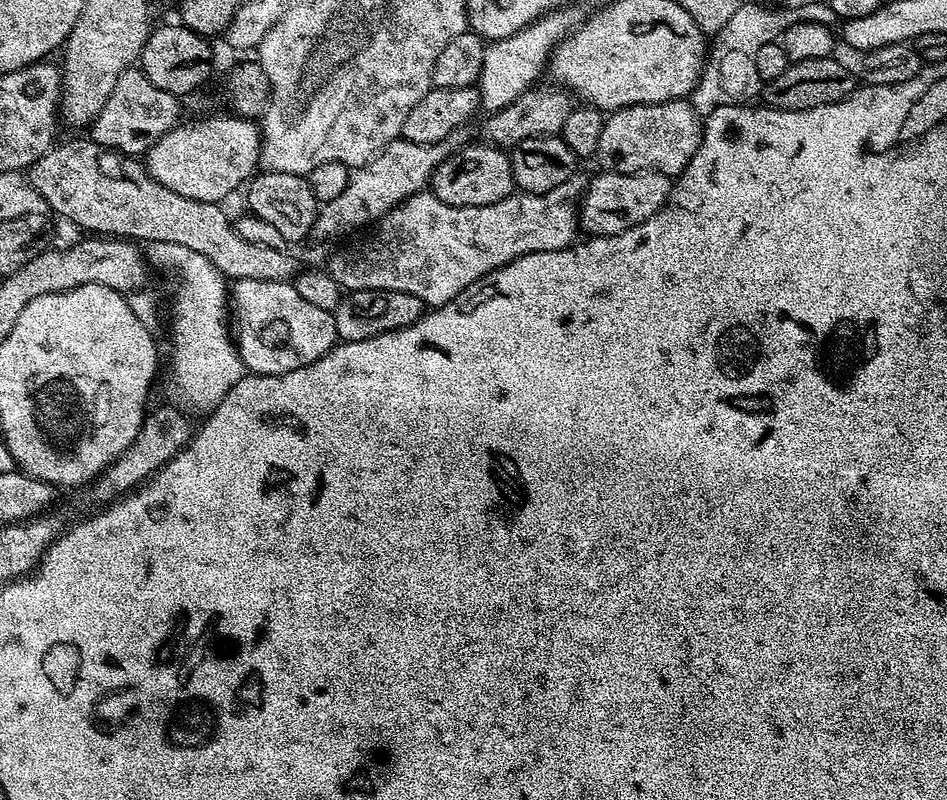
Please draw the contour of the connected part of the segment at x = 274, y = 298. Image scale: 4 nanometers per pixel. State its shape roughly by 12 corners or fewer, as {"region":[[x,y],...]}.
{"region":[[237,280],[230,335],[258,376],[318,362],[332,313],[295,283]]}

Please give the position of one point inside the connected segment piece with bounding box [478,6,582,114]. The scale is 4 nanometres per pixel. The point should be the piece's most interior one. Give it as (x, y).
(511, 66)

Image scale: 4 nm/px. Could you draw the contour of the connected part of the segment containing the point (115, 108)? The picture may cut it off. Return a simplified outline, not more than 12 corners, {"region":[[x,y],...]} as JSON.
{"region":[[127,68],[90,125],[95,144],[143,157],[181,101]]}

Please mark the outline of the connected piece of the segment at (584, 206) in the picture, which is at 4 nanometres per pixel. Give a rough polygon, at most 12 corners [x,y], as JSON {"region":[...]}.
{"region":[[601,171],[578,205],[589,237],[646,222],[672,193],[661,172]]}

